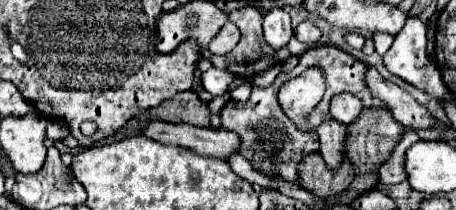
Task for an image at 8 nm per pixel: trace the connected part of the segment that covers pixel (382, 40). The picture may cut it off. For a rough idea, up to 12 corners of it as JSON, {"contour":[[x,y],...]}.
{"contour":[[373,33],[375,51],[385,55],[393,45],[393,35]]}

